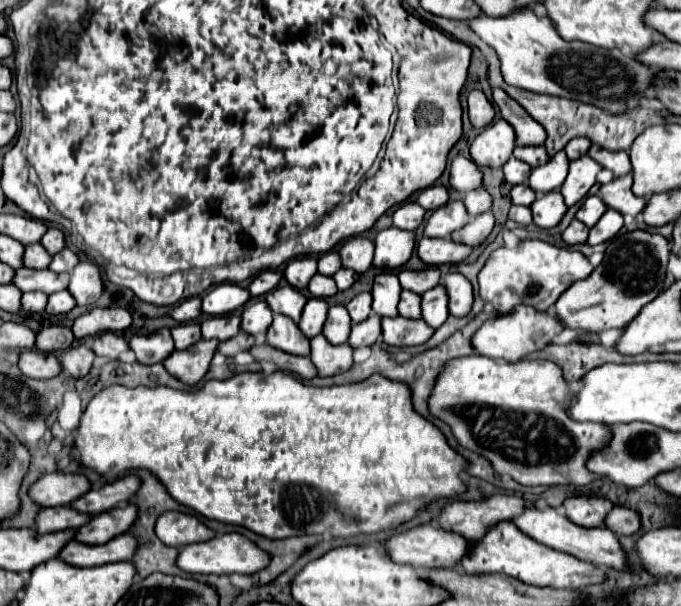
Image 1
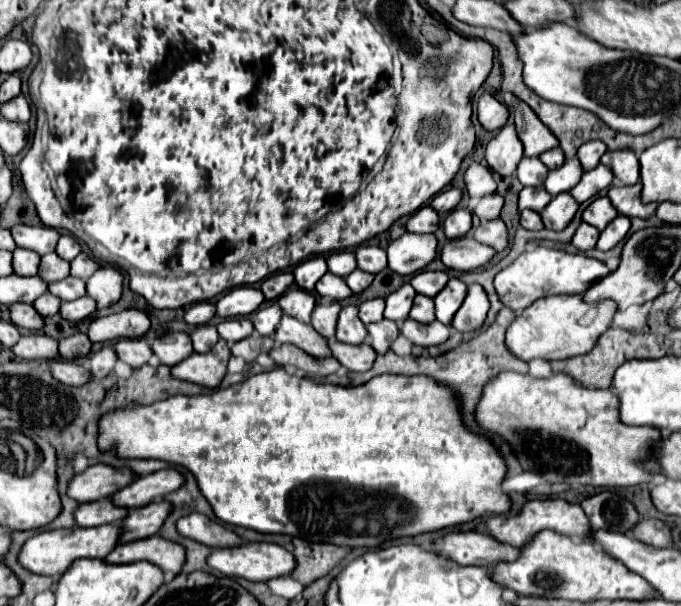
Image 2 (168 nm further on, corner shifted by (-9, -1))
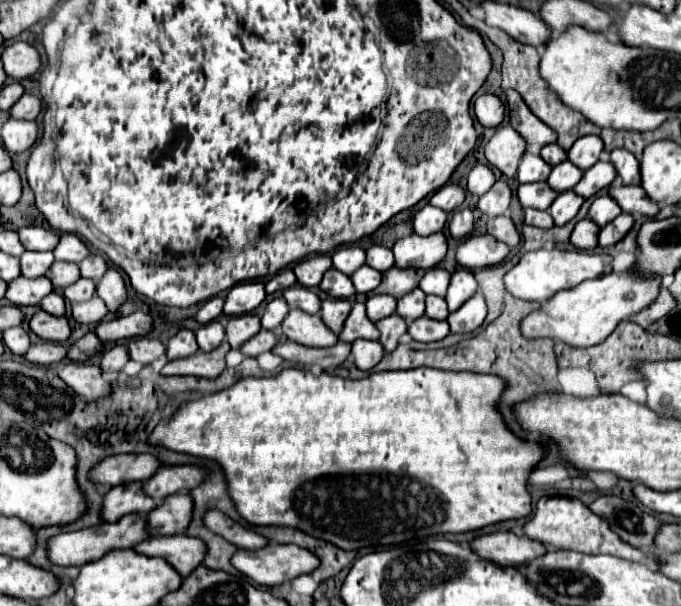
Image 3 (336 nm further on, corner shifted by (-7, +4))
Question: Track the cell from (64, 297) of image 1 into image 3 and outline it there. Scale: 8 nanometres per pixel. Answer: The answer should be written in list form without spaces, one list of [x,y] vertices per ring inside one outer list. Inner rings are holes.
[[[98,295],[84,303],[72,303],[72,317],[78,323],[100,323],[106,317],[106,313],[108,309]]]

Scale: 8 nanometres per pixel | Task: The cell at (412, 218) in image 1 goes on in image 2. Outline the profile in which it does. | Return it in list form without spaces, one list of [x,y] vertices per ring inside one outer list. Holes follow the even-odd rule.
[[[426,204],[410,216],[410,220],[406,224],[406,230],[408,232],[418,232],[418,234],[428,234],[428,232],[438,230],[438,222],[440,222],[438,212],[434,212],[434,208],[430,208]]]

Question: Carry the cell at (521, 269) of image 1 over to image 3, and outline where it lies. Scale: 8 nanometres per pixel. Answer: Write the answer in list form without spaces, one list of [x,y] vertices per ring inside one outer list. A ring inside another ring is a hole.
[[[536,249],[524,253],[522,259],[504,275],[504,287],[516,299],[542,303],[544,299],[550,299],[554,293],[562,289],[572,289],[586,279],[596,279],[600,275],[608,275],[610,271],[612,271],[612,257],[606,253]]]

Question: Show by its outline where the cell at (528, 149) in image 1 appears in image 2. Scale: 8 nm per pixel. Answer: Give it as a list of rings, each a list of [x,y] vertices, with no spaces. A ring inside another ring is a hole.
[[[552,148],[552,150],[548,150],[548,152],[544,152],[542,156],[538,156],[550,170],[552,168],[558,168],[558,166],[562,166],[564,164],[564,152],[562,152],[562,148]]]

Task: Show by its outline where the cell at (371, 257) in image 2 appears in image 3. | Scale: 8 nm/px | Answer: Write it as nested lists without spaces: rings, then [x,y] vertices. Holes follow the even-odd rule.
[[[374,245],[366,251],[366,265],[374,267],[376,271],[386,271],[394,265],[394,255],[390,249],[386,249],[382,245]]]

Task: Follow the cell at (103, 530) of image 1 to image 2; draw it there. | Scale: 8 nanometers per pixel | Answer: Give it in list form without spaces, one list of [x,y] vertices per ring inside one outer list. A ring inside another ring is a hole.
[[[158,500],[144,508],[132,510],[128,518],[124,518],[124,534],[120,542],[132,542],[132,540],[150,538],[158,534],[170,512],[172,512],[172,506],[166,500]]]

